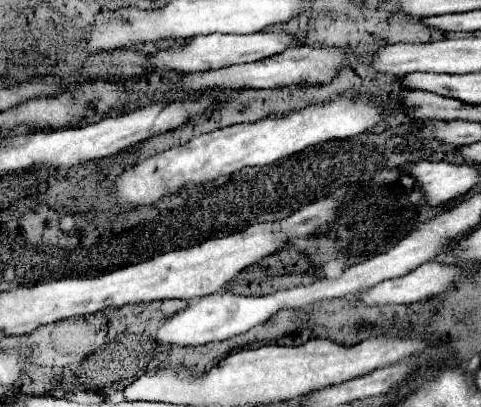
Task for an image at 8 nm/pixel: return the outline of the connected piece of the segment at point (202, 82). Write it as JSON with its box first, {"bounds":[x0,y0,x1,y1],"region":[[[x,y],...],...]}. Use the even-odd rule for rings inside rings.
{"bounds":[181,45,349,93],"region":[[[309,45],[289,47],[287,51],[273,55],[269,59],[261,59],[257,63],[243,63],[243,65],[231,65],[225,69],[213,69],[203,73],[187,73],[181,77],[183,87],[187,93],[195,91],[207,91],[207,89],[239,89],[239,87],[257,87],[257,89],[275,89],[275,87],[291,87],[291,85],[323,85],[329,83],[349,61],[349,55],[341,47],[321,47],[313,49]]]}

